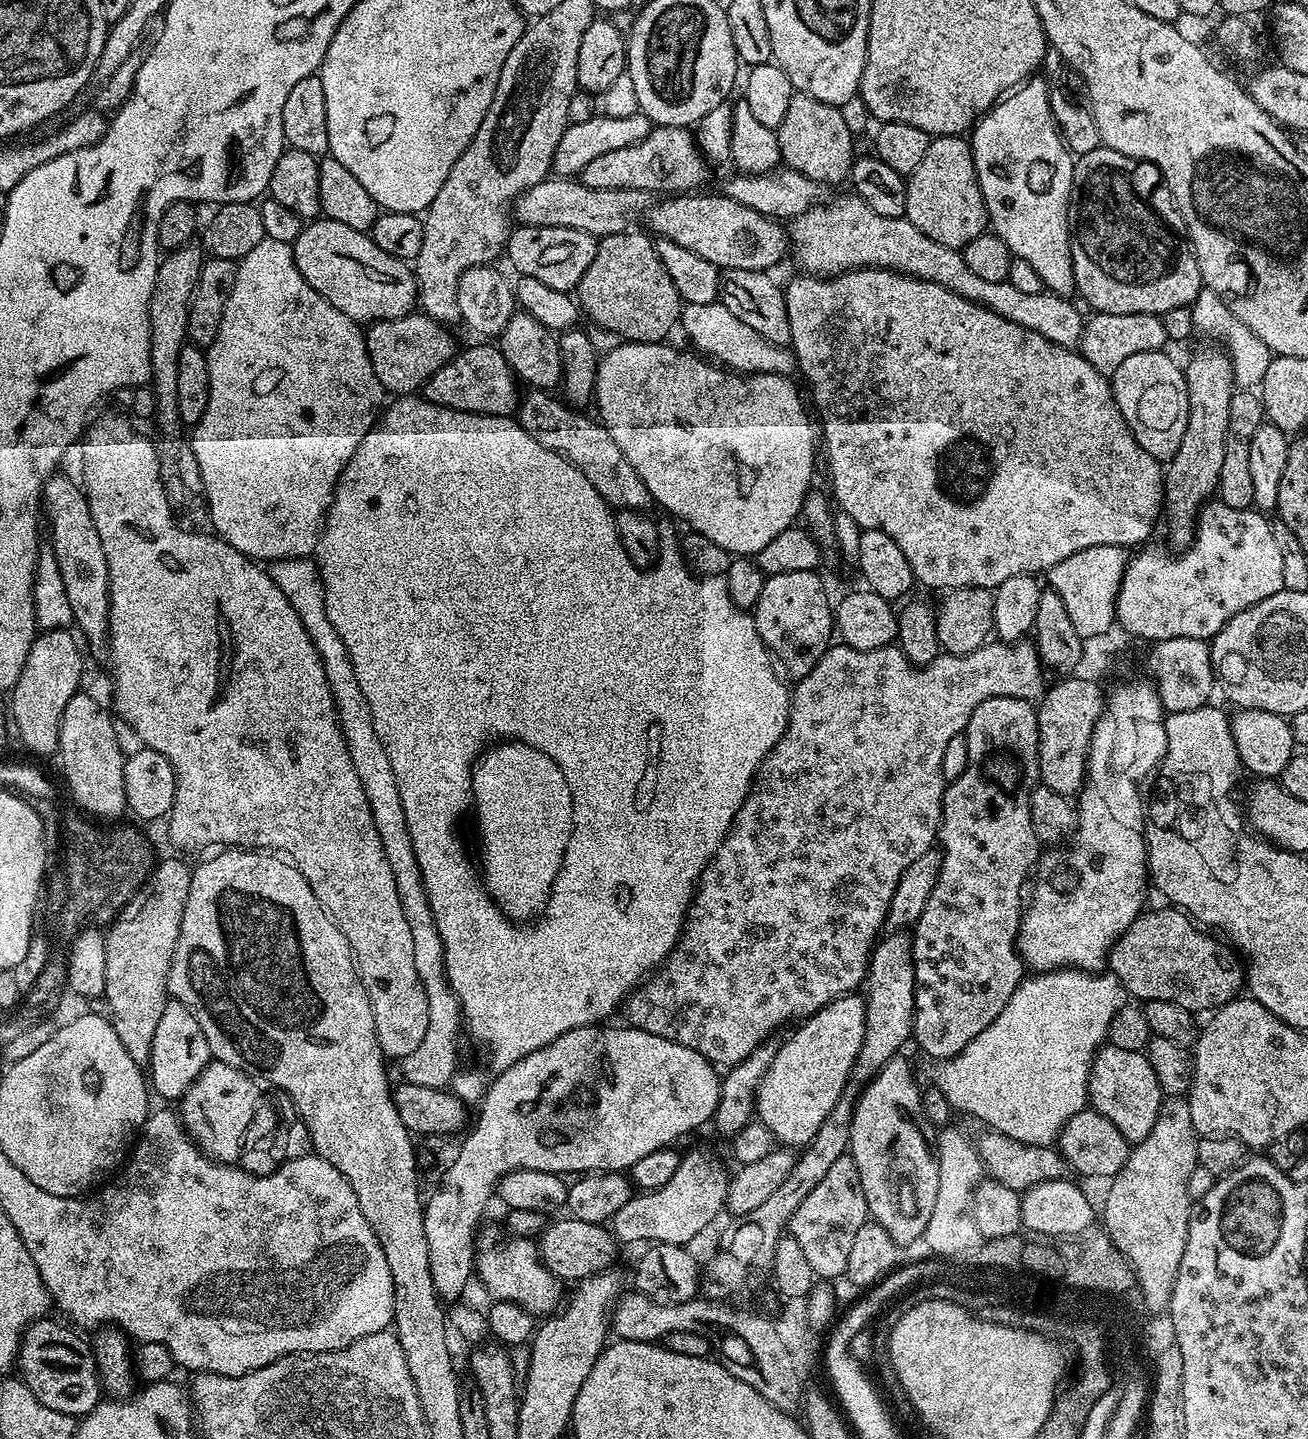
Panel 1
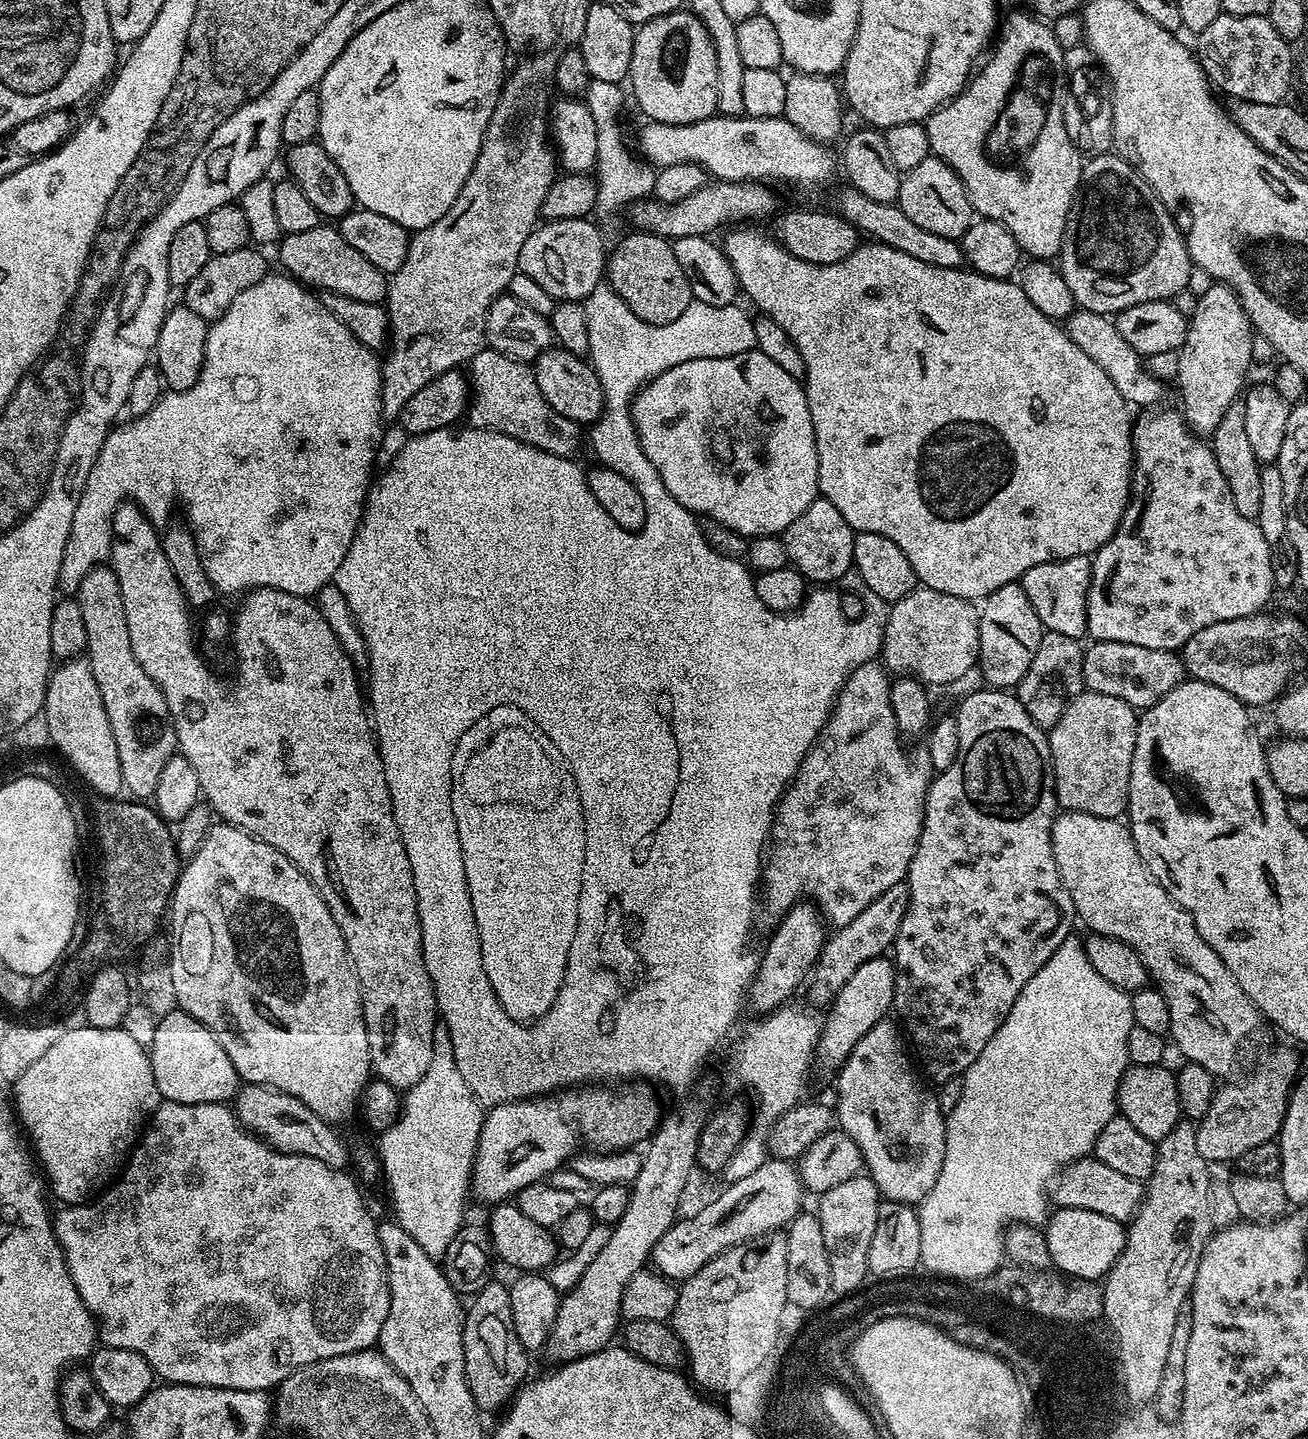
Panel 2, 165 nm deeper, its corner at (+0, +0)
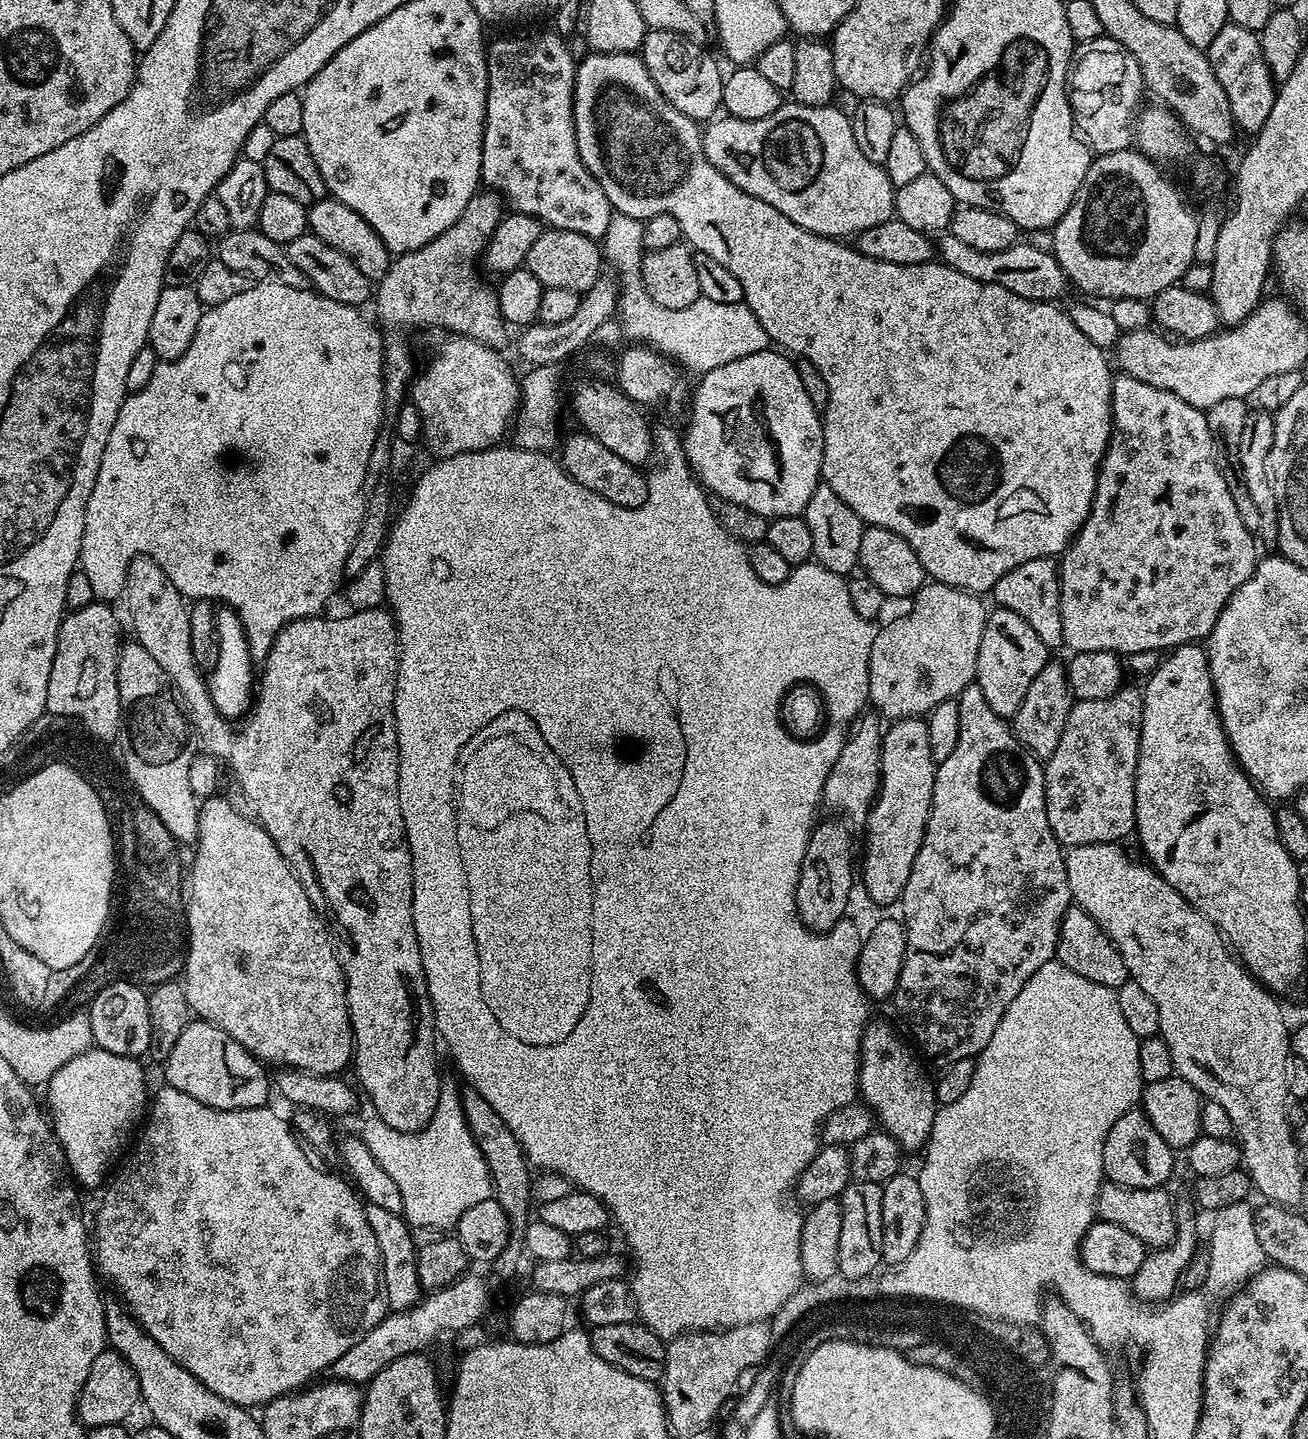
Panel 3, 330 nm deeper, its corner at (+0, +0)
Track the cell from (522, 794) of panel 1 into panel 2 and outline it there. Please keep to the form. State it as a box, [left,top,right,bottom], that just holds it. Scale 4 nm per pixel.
[452,704,584,1022]

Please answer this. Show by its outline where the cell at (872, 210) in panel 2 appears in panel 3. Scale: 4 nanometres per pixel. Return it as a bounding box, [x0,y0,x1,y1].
[938,234,1070,302]

